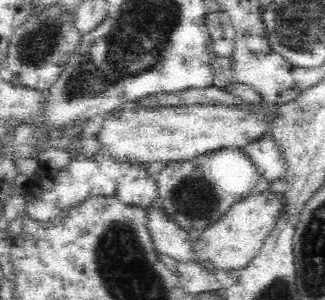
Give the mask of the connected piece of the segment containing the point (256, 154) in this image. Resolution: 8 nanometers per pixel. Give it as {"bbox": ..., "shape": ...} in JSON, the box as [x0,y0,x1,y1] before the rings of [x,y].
{"bbox":[243,134,285,183],"shape":[[[263,134],[256,140],[247,142],[243,149],[255,164],[257,173],[270,183],[285,175],[285,159],[272,134]]]}

